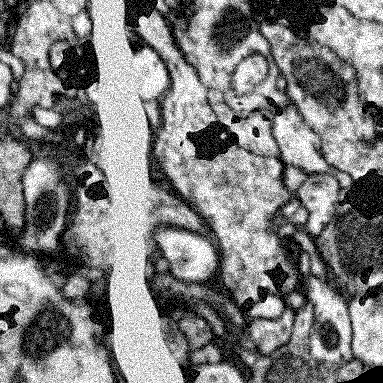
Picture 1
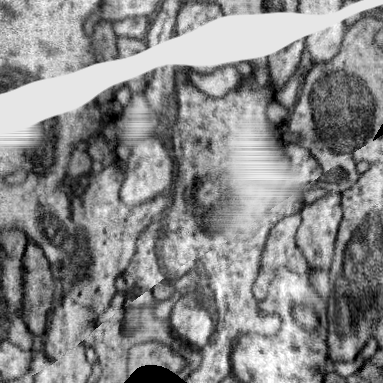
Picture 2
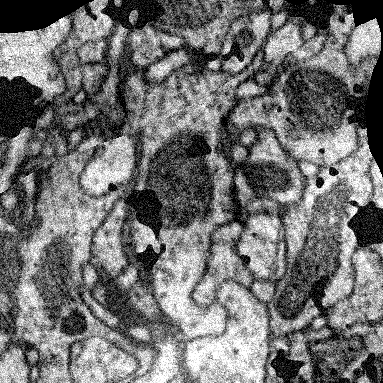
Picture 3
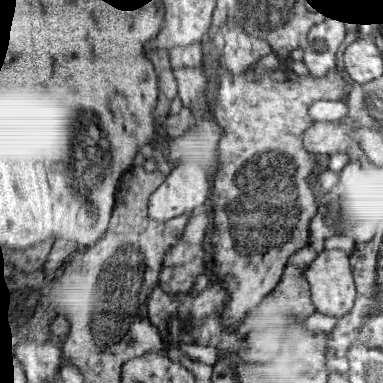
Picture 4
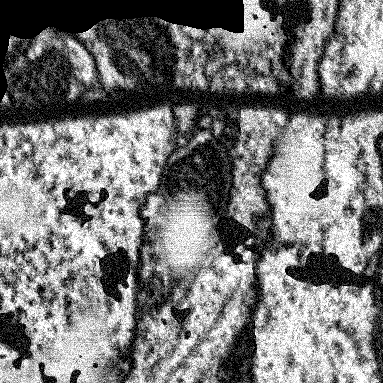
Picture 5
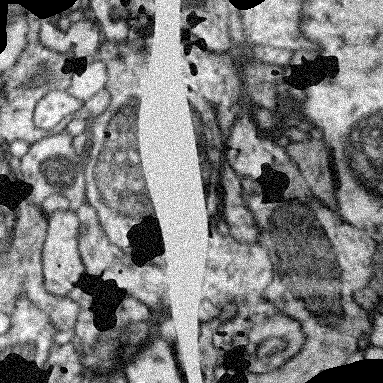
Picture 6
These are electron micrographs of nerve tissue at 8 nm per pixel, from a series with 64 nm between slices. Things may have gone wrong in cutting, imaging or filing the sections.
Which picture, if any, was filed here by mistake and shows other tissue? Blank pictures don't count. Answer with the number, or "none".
5

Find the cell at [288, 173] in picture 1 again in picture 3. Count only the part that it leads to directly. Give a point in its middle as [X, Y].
[258, 204]

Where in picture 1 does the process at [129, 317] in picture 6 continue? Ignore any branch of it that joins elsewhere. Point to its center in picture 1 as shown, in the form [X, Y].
[237, 190]

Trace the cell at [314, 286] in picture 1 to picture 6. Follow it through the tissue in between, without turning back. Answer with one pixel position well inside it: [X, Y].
[110, 10]

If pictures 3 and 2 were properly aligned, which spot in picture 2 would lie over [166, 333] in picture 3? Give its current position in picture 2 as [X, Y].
[223, 330]

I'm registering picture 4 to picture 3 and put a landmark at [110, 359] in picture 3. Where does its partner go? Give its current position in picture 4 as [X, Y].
[163, 381]

